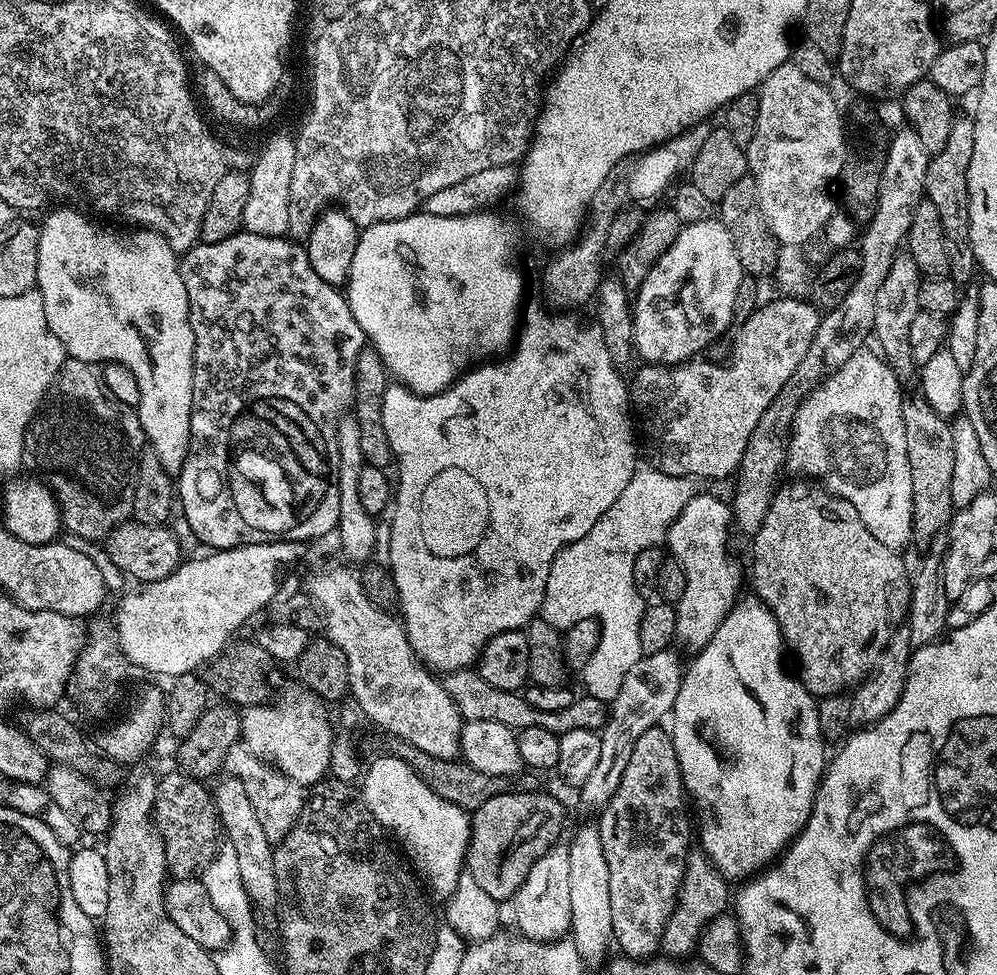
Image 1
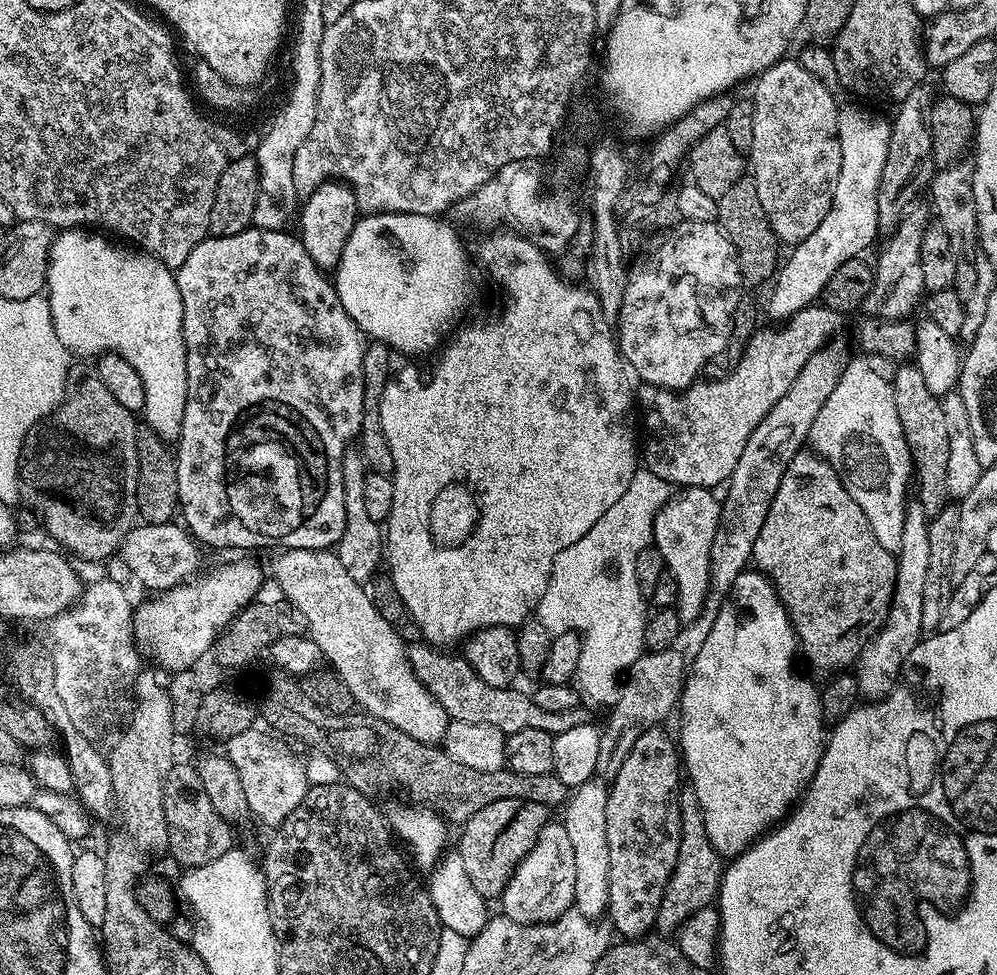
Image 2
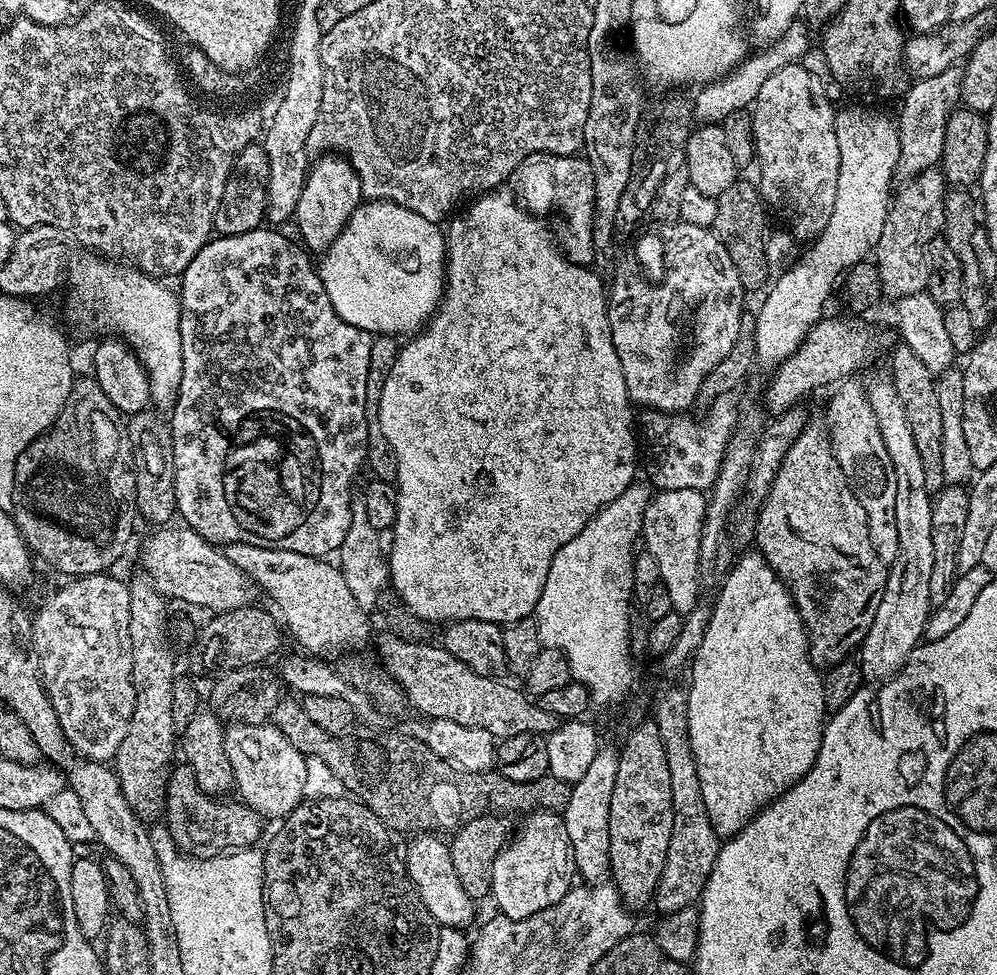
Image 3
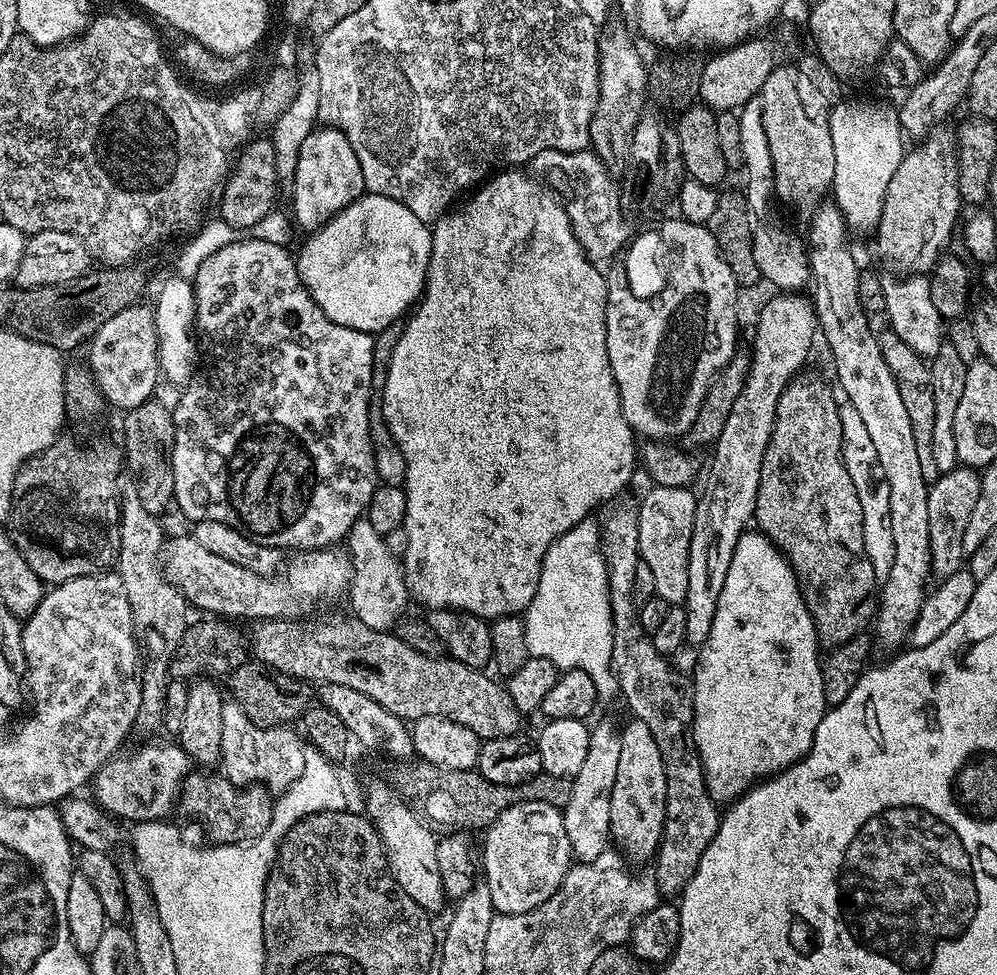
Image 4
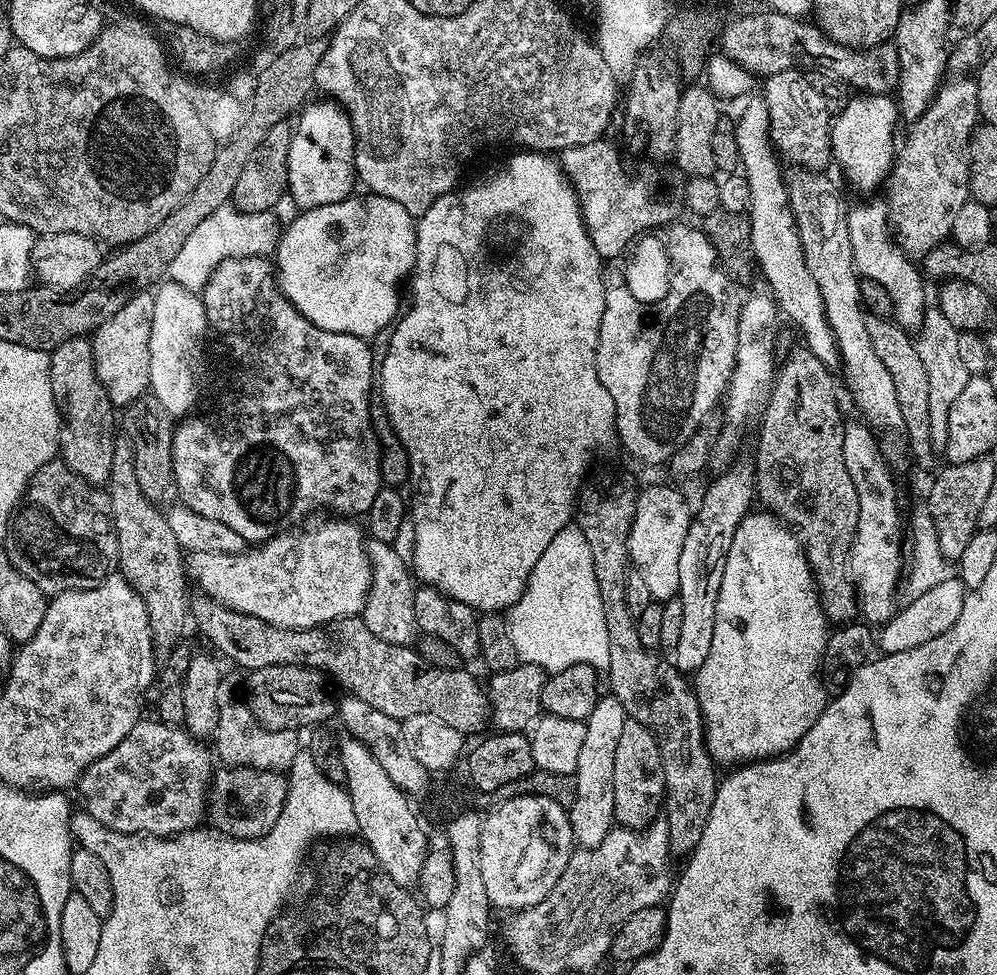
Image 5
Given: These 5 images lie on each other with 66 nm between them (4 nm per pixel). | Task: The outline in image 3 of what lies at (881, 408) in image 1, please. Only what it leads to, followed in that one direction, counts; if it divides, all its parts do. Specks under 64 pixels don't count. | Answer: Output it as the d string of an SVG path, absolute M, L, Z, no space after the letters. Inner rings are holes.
M852 382L841 383L835 389L837 392L828 404L828 441L838 458L838 466L842 466L854 494L866 510L874 550L885 562L891 562L894 554L898 554L898 530L894 527L894 466L890 454L886 454L886 442L882 442L878 418L874 418L874 410L870 410L867 391L848 383Z

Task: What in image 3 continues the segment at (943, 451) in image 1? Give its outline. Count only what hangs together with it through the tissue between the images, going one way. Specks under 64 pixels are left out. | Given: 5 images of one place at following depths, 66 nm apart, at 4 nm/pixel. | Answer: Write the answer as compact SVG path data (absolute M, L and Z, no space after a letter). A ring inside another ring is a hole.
M903 342L891 349L892 373L890 379L898 398L902 402L902 410L906 410L906 422L910 426L910 434L914 434L914 446L918 446L918 454L922 458L926 490L933 494L945 487L942 474L942 410L938 407L936 393L936 376L920 359L910 346Z

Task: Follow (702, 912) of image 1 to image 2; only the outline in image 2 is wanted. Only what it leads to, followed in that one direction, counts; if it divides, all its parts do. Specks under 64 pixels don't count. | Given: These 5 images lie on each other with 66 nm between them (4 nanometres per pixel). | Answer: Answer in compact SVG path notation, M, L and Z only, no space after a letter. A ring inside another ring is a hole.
M690 786L681 787L678 860L662 894L662 902L658 906L655 931L665 938L671 937L679 932L686 918L690 918L698 910L709 907L717 899L724 870L725 865L720 853L714 850L714 846L710 846L710 838L706 838L706 822L702 818L702 810L698 806L694 790Z

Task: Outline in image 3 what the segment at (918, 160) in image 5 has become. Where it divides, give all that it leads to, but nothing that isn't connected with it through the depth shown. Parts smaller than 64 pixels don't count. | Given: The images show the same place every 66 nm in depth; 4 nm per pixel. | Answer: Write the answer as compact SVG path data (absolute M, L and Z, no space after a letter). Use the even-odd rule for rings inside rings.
M929 166L895 189L888 205L886 226L874 249L874 263L882 282L882 293L893 301L918 294L928 287L928 251L934 237L944 230L946 181L939 167Z

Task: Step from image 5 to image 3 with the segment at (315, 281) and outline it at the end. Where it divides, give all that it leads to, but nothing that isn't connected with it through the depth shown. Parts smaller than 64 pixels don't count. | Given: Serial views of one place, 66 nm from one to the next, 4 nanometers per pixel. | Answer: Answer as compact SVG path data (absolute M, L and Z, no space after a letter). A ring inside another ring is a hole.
M368 200L367 202L361 202L354 210L354 214L350 214L350 218L346 222L342 234L338 234L338 238L334 238L332 245L319 257L318 271L322 286L334 306L334 310L343 320L350 322L350 326L358 326L364 332L371 332L373 334L401 334L400 332L415 334L432 319L434 313L437 311L440 300L444 296L446 236L437 221L422 218L422 214L414 214L414 210L406 210L389 200Z

